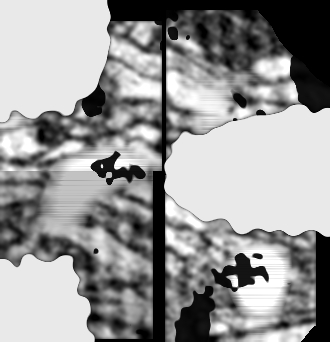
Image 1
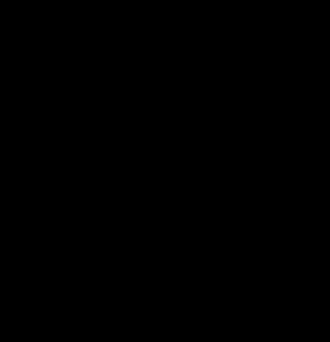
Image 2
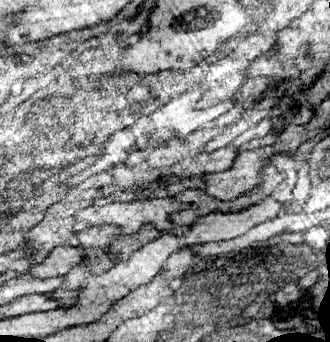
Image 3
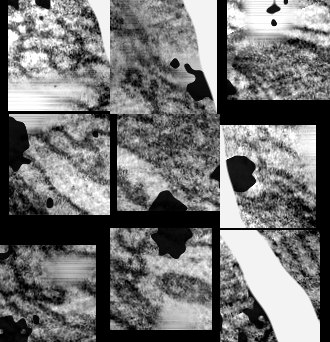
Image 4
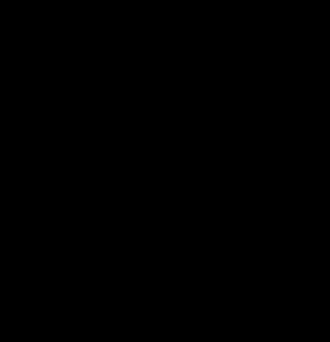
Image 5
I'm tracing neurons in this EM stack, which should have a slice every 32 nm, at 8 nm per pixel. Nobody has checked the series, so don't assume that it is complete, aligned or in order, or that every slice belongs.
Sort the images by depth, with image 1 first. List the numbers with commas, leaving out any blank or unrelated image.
1, 4, 3

